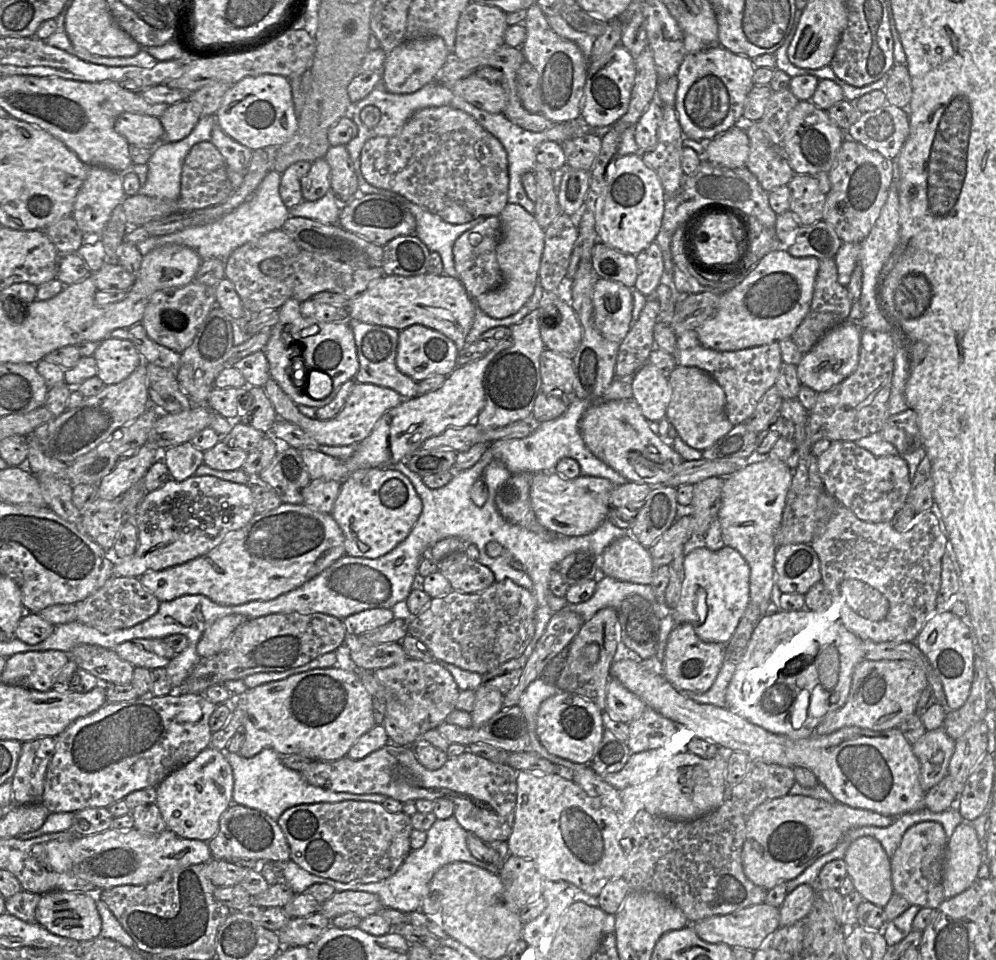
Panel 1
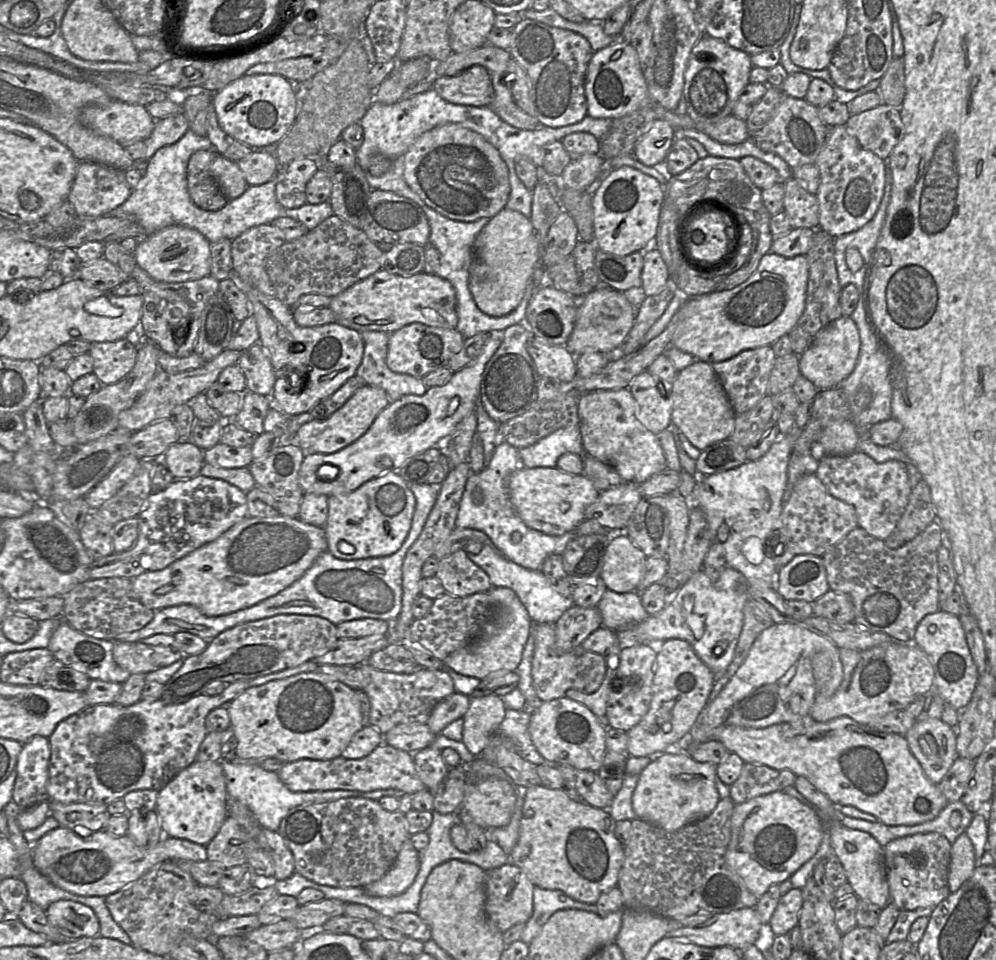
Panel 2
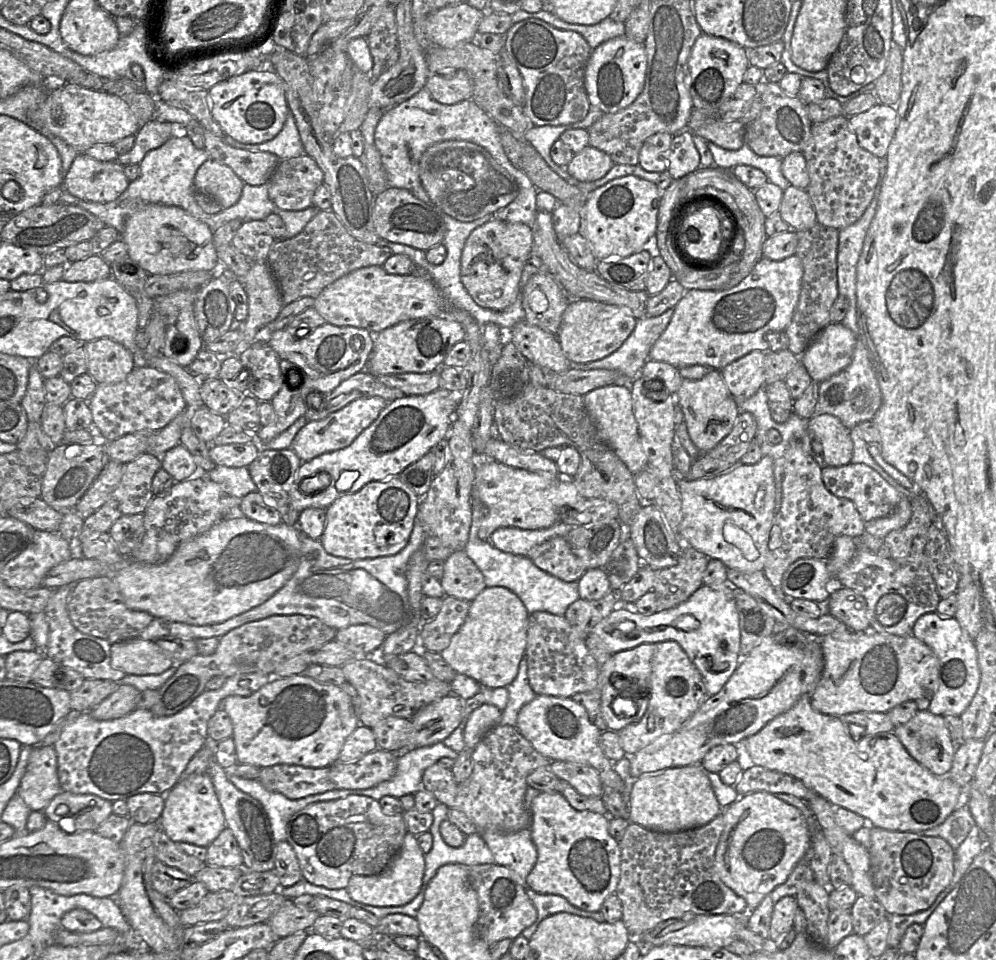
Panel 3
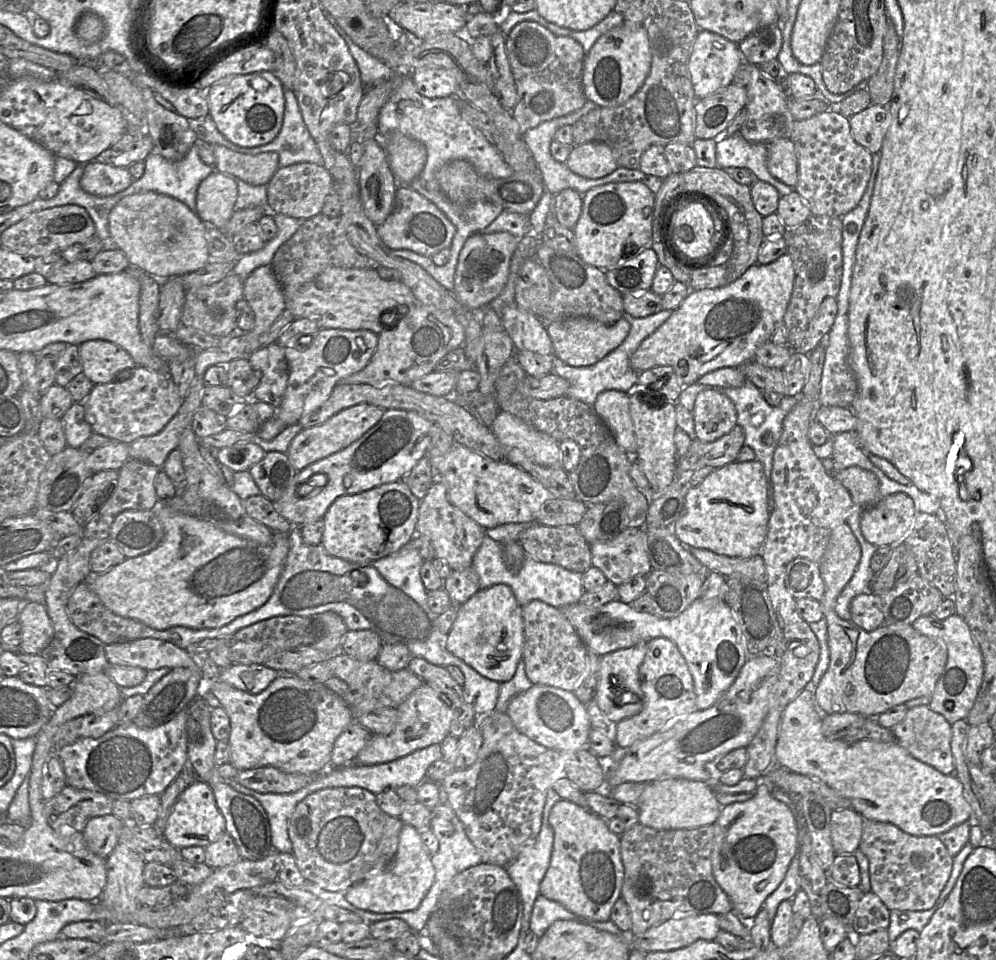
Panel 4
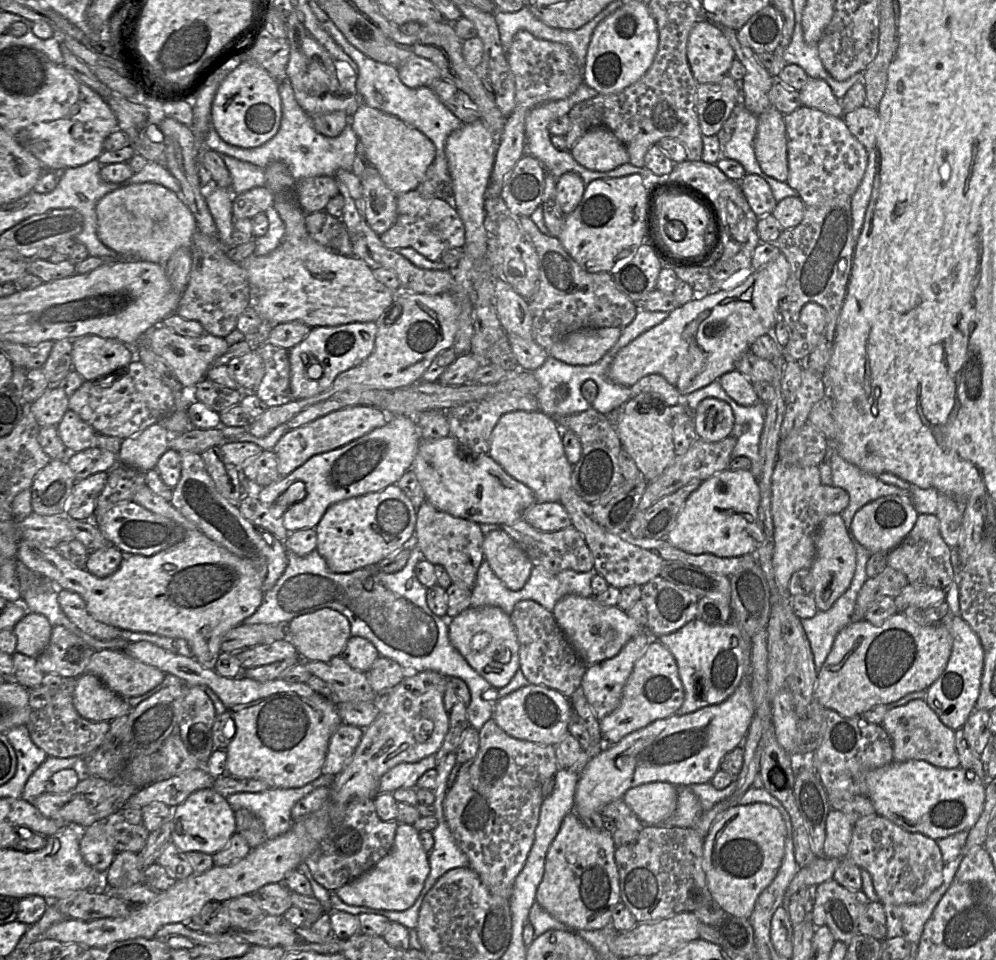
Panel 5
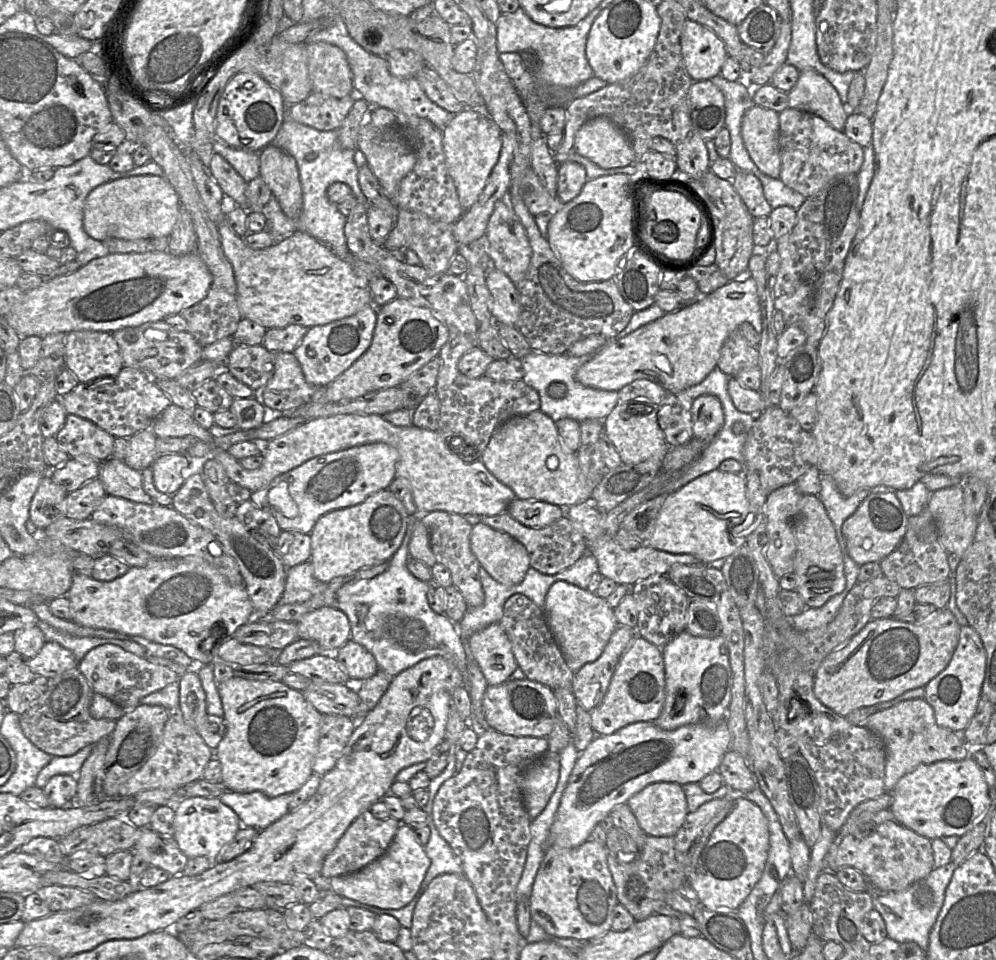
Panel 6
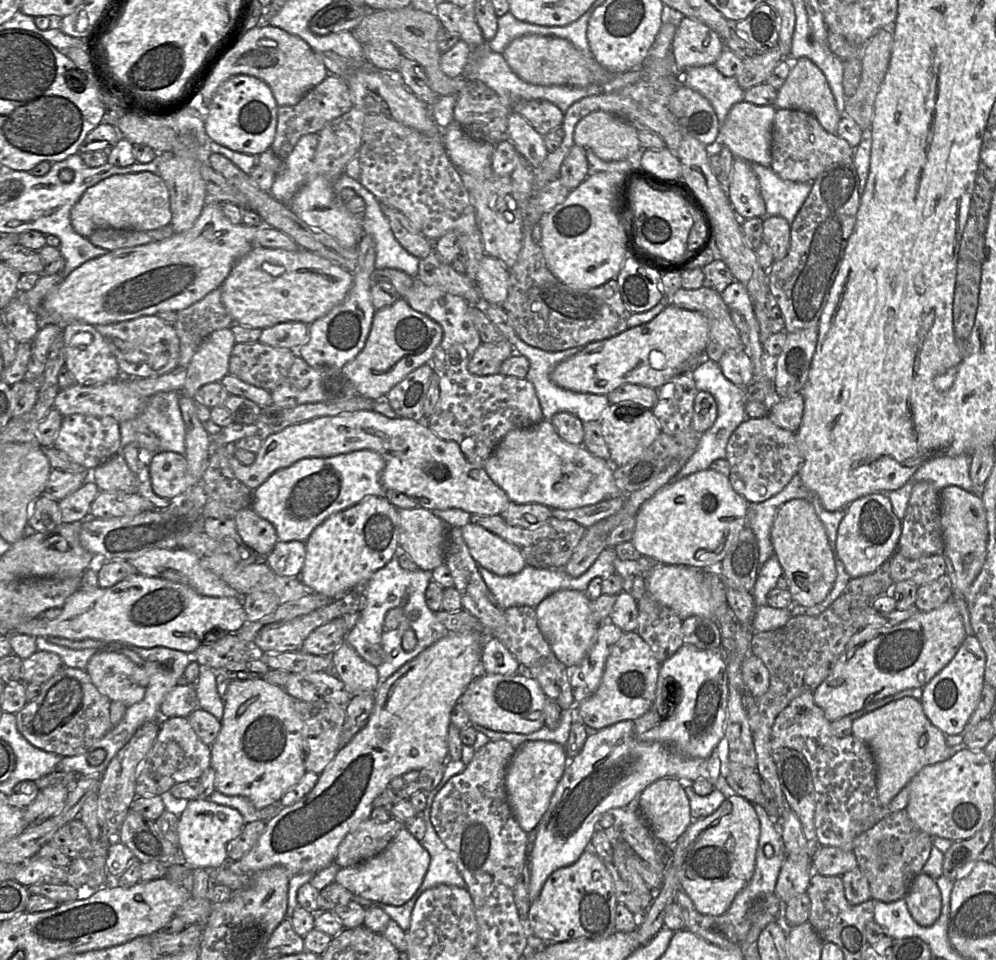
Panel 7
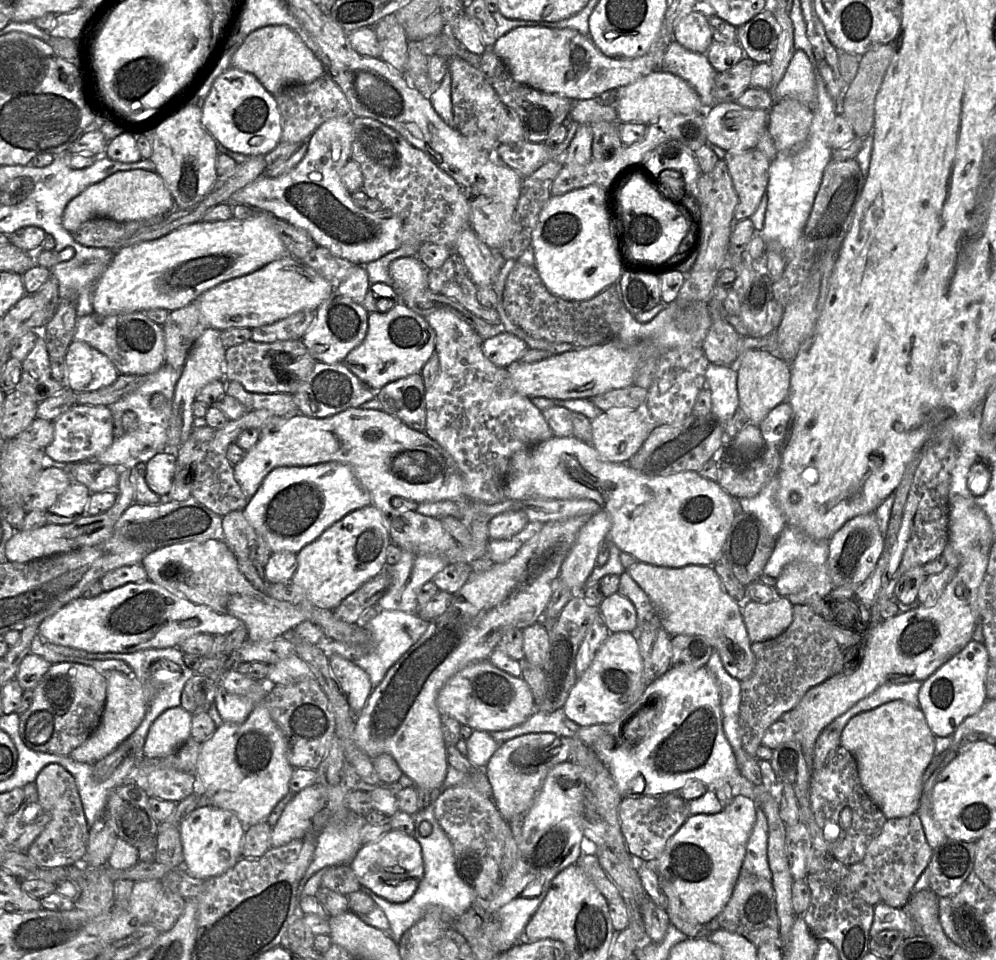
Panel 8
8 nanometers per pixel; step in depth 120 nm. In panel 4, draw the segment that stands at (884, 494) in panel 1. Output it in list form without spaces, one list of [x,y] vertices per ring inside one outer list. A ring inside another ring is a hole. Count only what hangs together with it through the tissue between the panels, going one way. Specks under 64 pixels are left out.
[[[852,466],[836,471],[831,476],[849,492],[855,506],[866,508],[880,499],[878,478],[870,471]]]

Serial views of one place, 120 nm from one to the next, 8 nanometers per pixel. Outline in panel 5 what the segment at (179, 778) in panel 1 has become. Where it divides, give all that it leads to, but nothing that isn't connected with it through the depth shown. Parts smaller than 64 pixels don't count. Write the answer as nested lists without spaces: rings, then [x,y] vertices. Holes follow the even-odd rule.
[[[212,788],[197,790],[174,808],[170,841],[184,853],[198,851],[213,855],[222,850],[235,833],[234,812],[226,797]]]

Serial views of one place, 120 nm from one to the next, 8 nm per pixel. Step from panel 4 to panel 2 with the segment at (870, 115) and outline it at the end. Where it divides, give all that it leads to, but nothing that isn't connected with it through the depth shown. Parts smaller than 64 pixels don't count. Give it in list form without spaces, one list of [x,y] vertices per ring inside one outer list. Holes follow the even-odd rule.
[[[881,104],[875,108],[864,111],[857,115],[850,115],[848,121],[845,124],[848,133],[854,136],[860,143],[862,148],[869,150],[880,157],[887,163],[888,168],[888,158],[893,150],[893,148],[902,140],[904,137],[904,124],[902,123],[900,109],[886,104]]]

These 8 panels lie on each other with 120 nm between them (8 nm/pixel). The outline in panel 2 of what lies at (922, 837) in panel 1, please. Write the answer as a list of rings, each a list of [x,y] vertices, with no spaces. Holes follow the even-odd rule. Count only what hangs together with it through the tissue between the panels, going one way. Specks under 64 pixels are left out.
[[[937,832],[917,833],[896,838],[884,846],[890,903],[900,911],[935,908],[951,894],[948,872],[952,844]]]

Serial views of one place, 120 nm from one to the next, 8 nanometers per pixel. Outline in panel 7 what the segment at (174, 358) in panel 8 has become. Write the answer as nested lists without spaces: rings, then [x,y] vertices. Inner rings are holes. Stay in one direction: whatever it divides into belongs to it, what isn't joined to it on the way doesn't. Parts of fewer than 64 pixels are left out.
[[[220,287],[208,293],[204,298],[191,306],[177,312],[177,321],[173,325],[180,342],[179,366],[187,367],[202,341],[212,332],[231,328],[235,324],[232,316],[225,308]]]

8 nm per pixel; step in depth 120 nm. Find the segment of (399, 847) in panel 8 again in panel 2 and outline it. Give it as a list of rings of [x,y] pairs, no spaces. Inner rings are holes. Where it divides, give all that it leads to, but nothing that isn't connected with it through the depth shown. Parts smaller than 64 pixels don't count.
[[[409,839],[403,844],[389,871],[381,879],[366,885],[364,890],[374,897],[397,896],[412,885],[419,868],[419,852]]]

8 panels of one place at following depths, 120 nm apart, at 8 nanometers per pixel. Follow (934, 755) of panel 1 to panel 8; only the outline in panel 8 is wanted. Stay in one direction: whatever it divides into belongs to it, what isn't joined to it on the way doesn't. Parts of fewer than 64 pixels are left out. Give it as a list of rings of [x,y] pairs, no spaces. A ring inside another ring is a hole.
[[[896,700],[862,712],[850,719],[842,730],[840,745],[854,756],[863,789],[887,819],[916,813],[922,795],[922,777],[934,756],[935,748],[935,735],[919,707]]]

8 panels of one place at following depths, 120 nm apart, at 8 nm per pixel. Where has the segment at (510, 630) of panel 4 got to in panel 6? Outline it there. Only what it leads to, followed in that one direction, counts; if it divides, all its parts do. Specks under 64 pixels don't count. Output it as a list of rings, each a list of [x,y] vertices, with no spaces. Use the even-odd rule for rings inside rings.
[[[498,623],[473,633],[467,643],[488,686],[509,681],[509,677],[518,668],[511,643]]]

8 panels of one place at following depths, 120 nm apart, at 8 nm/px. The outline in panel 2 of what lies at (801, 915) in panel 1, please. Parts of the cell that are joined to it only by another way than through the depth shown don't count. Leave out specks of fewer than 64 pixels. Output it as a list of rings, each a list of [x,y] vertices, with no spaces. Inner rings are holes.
[[[791,889],[786,894],[781,895],[769,921],[775,936],[789,934],[798,925],[802,903],[801,889]]]

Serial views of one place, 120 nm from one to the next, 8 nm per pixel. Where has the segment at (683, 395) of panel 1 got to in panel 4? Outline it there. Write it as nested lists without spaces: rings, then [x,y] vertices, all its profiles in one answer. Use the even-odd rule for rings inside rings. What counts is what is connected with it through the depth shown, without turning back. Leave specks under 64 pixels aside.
[[[707,388],[701,391],[692,410],[696,438],[713,442],[729,433],[737,422],[732,401],[720,390]]]

